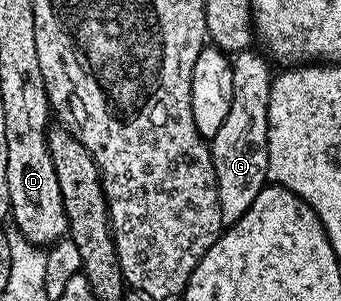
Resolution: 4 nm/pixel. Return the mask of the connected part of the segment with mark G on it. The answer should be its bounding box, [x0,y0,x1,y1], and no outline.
[209,50,272,225]

